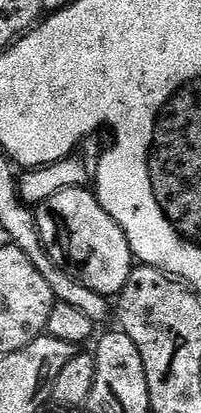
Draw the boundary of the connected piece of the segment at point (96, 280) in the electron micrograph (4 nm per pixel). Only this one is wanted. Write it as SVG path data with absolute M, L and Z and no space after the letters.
M88 188L59 191L42 205L36 206L39 235L47 247L49 257L66 273L82 281L91 291L106 295L120 294L135 267L135 258L127 243L127 235L107 215Z

